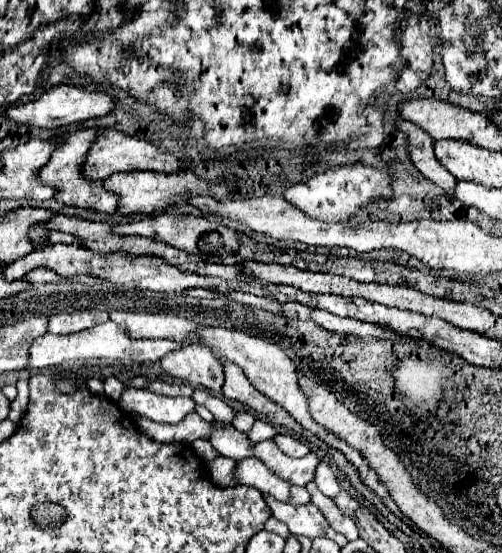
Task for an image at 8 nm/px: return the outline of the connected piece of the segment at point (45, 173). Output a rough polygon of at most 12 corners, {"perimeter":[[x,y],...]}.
{"perimeter":[[98,128],[70,132],[42,168],[66,206],[114,214],[118,194],[88,182],[84,154]]}

